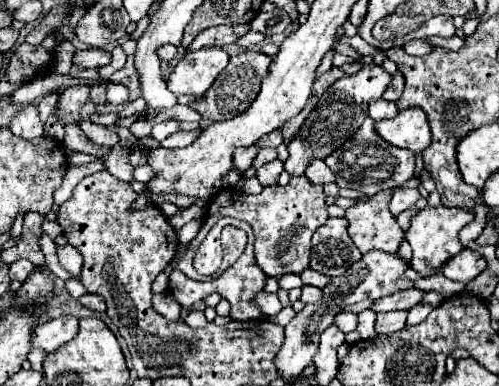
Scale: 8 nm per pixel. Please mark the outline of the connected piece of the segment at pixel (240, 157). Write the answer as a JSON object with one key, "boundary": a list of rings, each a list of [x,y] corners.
{"boundary":[[[257,145],[241,147],[241,149],[235,151],[235,155],[233,155],[233,165],[235,165],[241,173],[245,173],[247,169],[251,169],[251,165],[253,165],[257,153],[259,153],[259,147],[257,147]]]}

